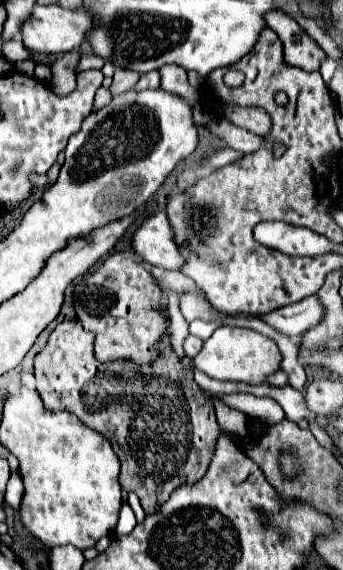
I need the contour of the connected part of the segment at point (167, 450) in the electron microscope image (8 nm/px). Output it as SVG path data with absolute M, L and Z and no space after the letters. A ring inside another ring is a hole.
M63 321L55 327L49 337L47 347L35 359L35 379L37 391L51 411L69 411L77 415L85 425L95 431L101 431L113 445L121 461L121 489L133 491L141 499L141 505L147 513L155 513L161 503L169 499L173 489L183 483L197 483L205 477L207 467L215 455L217 439L221 429L215 419L213 399L207 397L193 379L193 359L179 357L165 333L159 341L159 357L151 365L131 365L129 361L115 361L113 365L97 363L93 355L93 335L83 333L83 327L77 321ZM121 377L121 393L107 393L107 379Z

